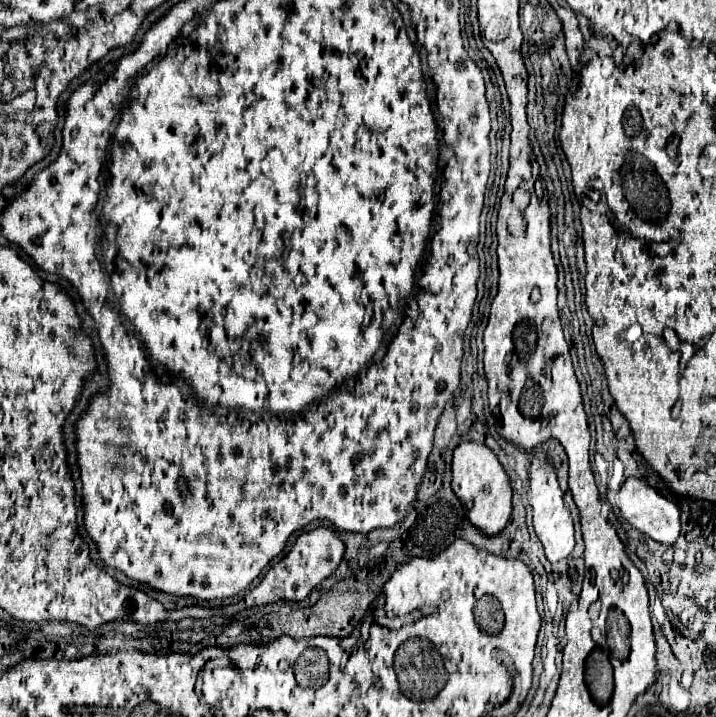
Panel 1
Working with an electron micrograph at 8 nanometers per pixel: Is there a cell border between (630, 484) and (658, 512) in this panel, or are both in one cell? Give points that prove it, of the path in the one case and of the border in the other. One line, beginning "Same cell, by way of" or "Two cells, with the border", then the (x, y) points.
Same cell, by way of (643, 495)

